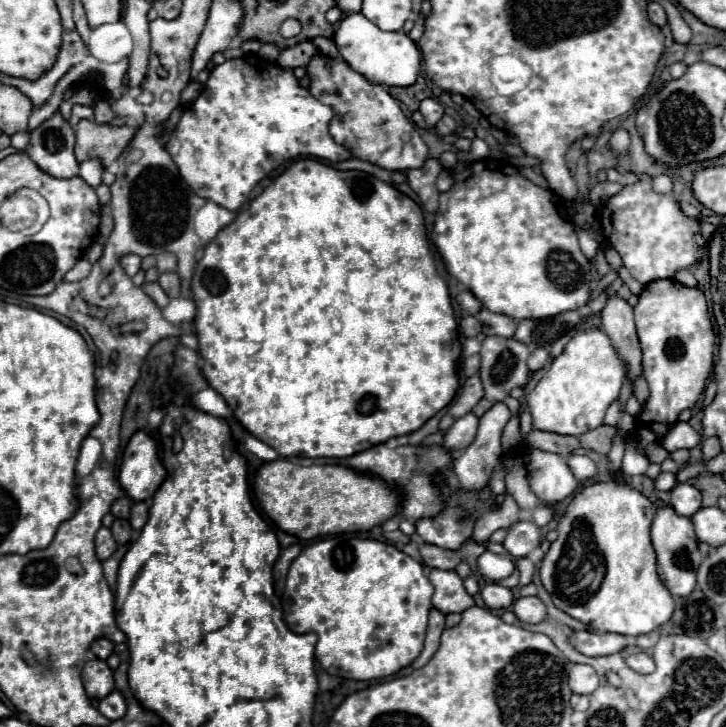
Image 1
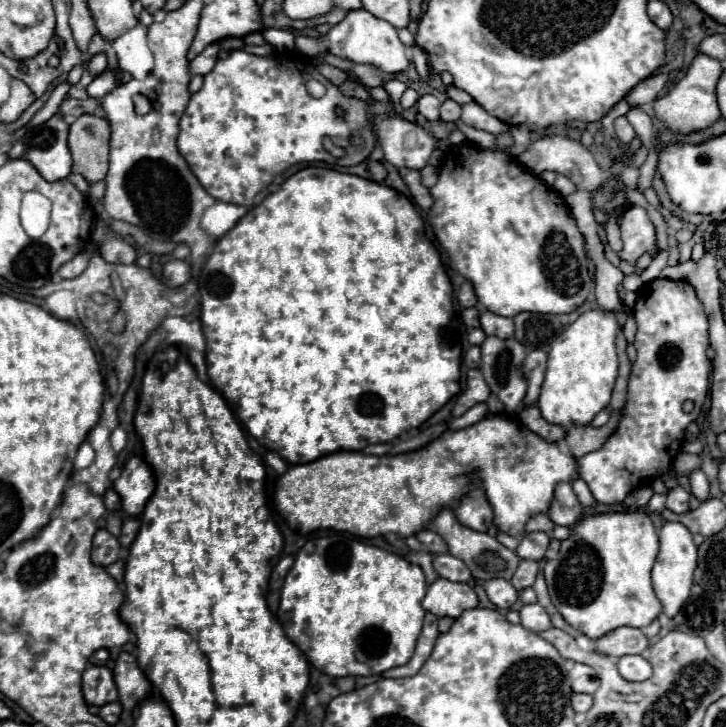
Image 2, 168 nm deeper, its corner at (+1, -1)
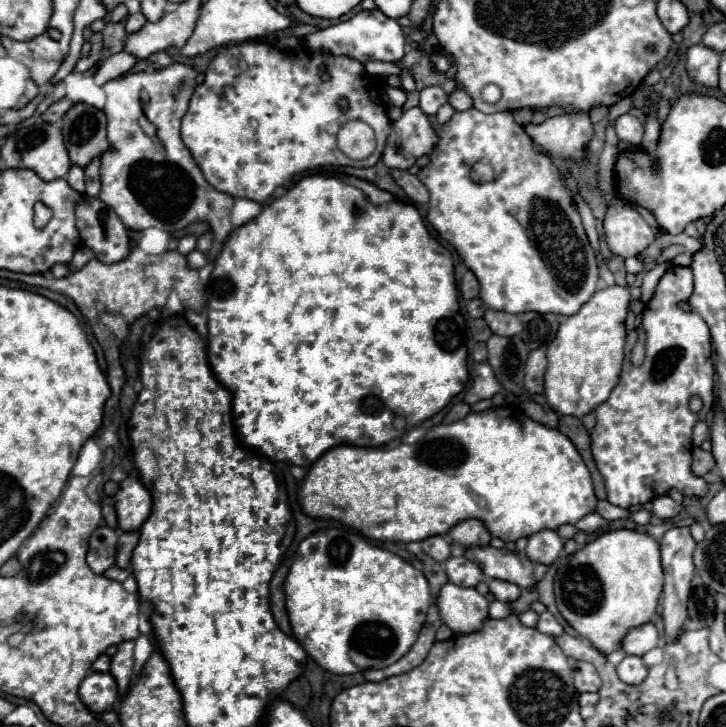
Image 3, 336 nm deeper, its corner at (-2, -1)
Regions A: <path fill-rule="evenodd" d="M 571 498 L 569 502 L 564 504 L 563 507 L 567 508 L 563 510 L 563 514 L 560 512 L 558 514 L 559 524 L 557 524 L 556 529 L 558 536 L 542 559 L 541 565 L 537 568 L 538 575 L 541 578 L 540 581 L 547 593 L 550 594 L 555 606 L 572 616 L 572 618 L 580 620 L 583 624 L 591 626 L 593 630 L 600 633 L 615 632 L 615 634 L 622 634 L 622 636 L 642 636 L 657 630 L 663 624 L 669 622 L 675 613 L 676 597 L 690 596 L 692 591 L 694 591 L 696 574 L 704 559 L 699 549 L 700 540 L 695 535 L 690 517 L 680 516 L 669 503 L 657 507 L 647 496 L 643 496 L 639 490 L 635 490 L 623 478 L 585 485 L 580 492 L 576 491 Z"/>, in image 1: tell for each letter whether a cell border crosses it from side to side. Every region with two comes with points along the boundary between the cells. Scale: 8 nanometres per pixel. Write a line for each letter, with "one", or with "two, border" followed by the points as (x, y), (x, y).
A: two, border (656, 506), (649, 529), (651, 543), (655, 552), (659, 578), (675, 597)

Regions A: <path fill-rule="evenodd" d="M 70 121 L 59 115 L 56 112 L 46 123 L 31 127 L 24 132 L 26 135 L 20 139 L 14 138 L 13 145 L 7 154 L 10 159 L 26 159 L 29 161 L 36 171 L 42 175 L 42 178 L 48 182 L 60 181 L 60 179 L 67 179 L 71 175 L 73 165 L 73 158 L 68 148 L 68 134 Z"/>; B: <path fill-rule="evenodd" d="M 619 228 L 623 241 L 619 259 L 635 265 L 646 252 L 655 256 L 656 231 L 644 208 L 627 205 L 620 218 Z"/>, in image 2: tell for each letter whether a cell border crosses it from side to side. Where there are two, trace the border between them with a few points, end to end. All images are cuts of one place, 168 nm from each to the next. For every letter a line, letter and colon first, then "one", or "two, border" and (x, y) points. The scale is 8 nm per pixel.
A: one
B: one

